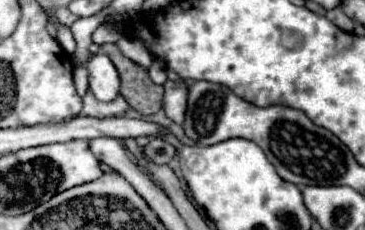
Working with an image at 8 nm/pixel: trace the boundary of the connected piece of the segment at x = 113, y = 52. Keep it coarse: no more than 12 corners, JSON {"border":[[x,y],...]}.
{"border":[[114,43],[100,49],[116,65],[120,93],[142,115],[160,111],[164,87],[124,57]]}

